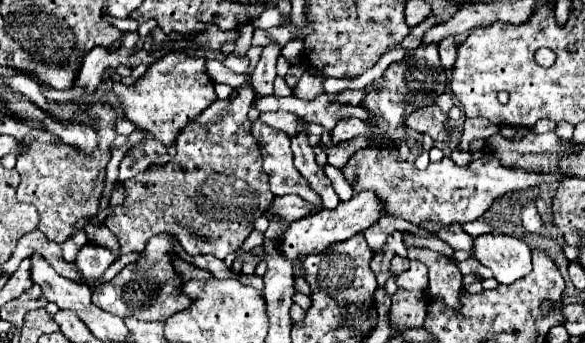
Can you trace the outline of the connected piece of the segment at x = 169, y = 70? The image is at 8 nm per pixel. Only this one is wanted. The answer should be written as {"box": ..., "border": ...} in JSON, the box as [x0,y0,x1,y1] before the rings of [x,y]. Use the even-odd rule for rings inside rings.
{"box":[114,51,216,147],"border":[[[172,51],[162,59],[154,61],[148,67],[146,75],[132,85],[116,81],[114,95],[116,99],[120,99],[124,117],[132,121],[136,129],[156,137],[166,147],[178,137],[186,123],[196,119],[216,99],[214,83],[206,73],[204,59],[190,57],[184,51]]]}

